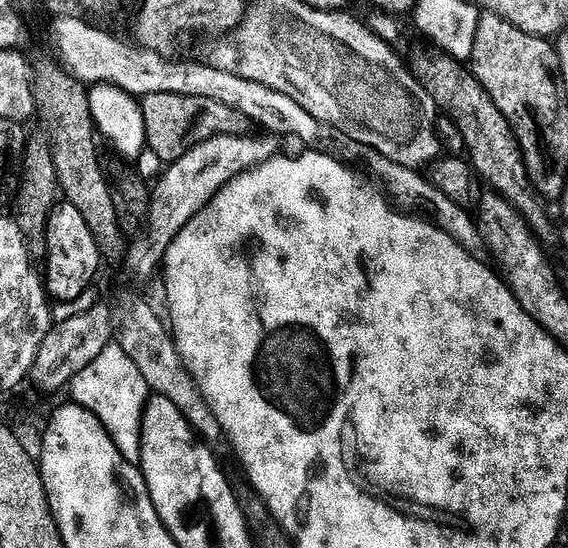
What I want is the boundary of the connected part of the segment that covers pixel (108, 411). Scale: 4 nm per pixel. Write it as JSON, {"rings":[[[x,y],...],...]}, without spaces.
{"rings":[[[110,343],[101,355],[93,363],[88,363],[83,371],[75,375],[71,384],[73,390],[72,400],[82,405],[87,411],[96,415],[103,427],[109,432],[109,438],[117,444],[122,458],[129,463],[140,462],[141,459],[141,417],[145,414],[146,404],[151,396],[147,383],[140,375],[139,368],[132,362],[132,359],[125,354],[120,344]]]}

